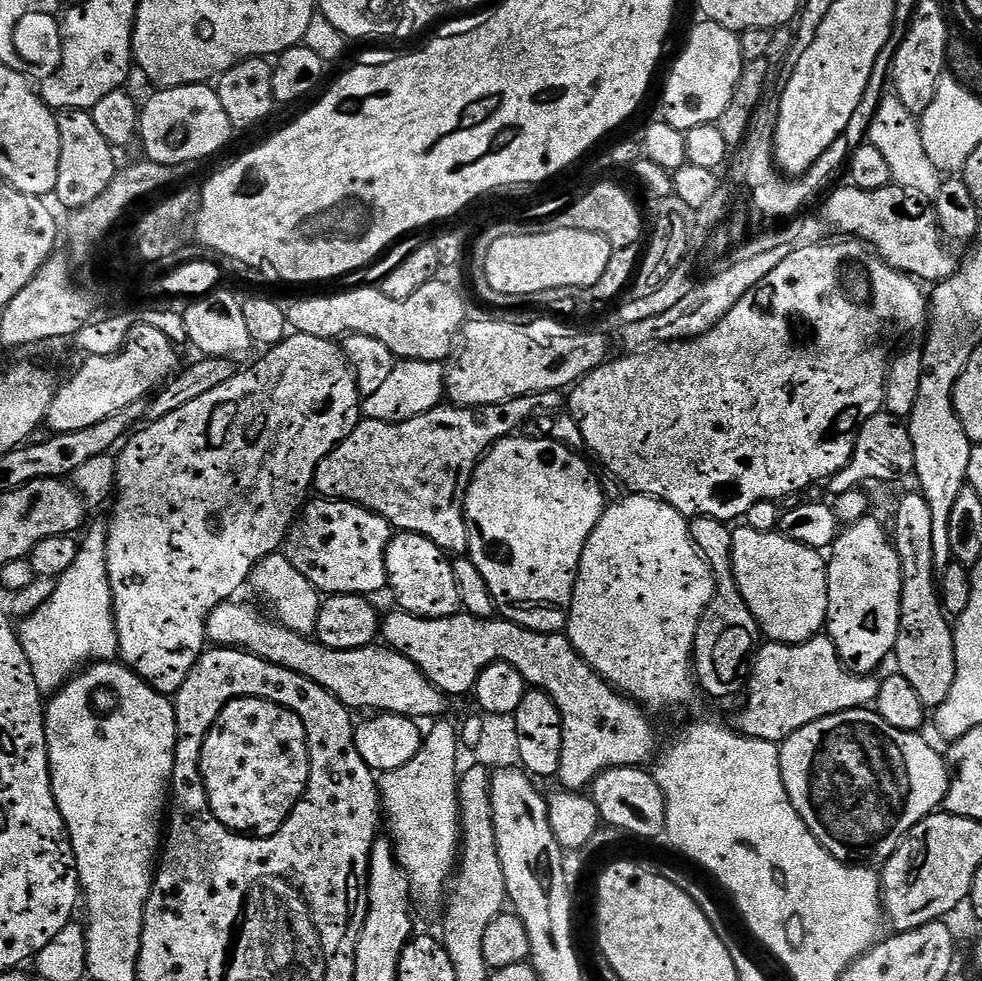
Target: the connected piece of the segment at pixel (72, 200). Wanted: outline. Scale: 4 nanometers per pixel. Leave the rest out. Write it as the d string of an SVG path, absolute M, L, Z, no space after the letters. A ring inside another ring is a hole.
M62 108L56 112L58 122L58 186L54 193L57 200L67 210L88 207L98 194L103 194L106 186L116 177L118 163L117 153L102 138L98 125L94 122L91 111L86 108Z

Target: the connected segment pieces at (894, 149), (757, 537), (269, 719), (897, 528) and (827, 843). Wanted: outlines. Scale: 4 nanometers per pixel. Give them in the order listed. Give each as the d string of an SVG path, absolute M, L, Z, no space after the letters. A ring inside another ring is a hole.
M895 94L882 96L873 121L870 122L866 140L885 156L895 187L905 188L929 198L938 194L942 174L926 154L926 146L922 146L919 119L913 116L910 110L906 110L906 106L902 106L902 98Z
M737 527L732 533L732 573L746 606L750 606L750 614L754 614L769 641L801 644L821 635L828 623L828 562L817 549L791 540L779 530L763 532L760 528Z
M252 696L236 697L219 712L203 743L203 774L211 812L240 835L272 837L304 796L309 750L304 723L289 708Z
M918 490L908 492L900 500L896 508L896 517L890 523L890 535L893 544L898 550L898 558L902 562L902 598L900 599L900 621L898 622L898 642L894 653L894 661L899 675L914 686L918 698L922 698L925 709L935 710L942 702L946 702L946 694L950 694L950 686L956 681L956 651L954 650L954 628L950 617L944 611L940 602L938 587L938 569L934 562L934 533L933 518L930 514L930 505Z
M855 708L846 710L842 714L827 716L818 722L810 722L810 726L802 726L802 730L790 734L790 738L780 744L780 769L782 770L782 782L786 786L786 794L790 794L790 802L794 802L794 810L798 810L802 822L806 822L806 826L814 834L814 838L818 838L818 842L834 859L859 862L864 866L875 865L875 860L877 862L889 860L896 853L897 846L902 843L909 830L943 805L944 796L948 793L950 769L945 757L941 753L939 756L922 737L923 735L915 732L894 730L894 726L890 726L890 722L882 719L875 710Z

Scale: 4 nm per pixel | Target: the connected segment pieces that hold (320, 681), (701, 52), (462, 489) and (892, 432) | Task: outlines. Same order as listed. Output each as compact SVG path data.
M229 602L220 604L208 619L208 640L213 645L225 648L239 648L254 654L263 660L274 662L274 666L282 666L286 670L294 670L294 674L302 674L302 678L310 678L318 686L322 686L334 698L344 703L345 708L373 708L373 713L393 712L399 716L432 716L440 718L450 704L449 697L429 682L426 674L410 662L402 654L387 646L369 646L354 650L336 650L328 648L315 639L298 634L285 628L275 619L267 620L259 616L252 608L244 604Z
M709 19L703 23L693 26L664 84L663 123L685 134L698 126L719 122L722 110L726 110L726 106L730 106L730 98L734 98L738 78L746 63L737 33Z
M563 391L535 392L533 396L519 396L485 408L432 408L426 414L401 424L361 419L356 429L349 432L329 456L322 458L316 468L315 491L325 500L349 500L352 504L360 504L378 514L393 529L430 538L430 542L438 545L449 557L467 557L468 518L464 515L464 499L481 456L485 456L493 444L519 433L528 419L529 423L542 412L559 412L565 404Z
M886 410L874 414L856 434L852 461L842 471L831 477L833 493L859 489L867 480L900 480L915 473L914 442L910 442L910 430L901 417L891 416Z

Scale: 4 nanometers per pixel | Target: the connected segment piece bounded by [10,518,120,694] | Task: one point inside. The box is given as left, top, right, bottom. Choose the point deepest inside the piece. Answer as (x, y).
(69, 627)

